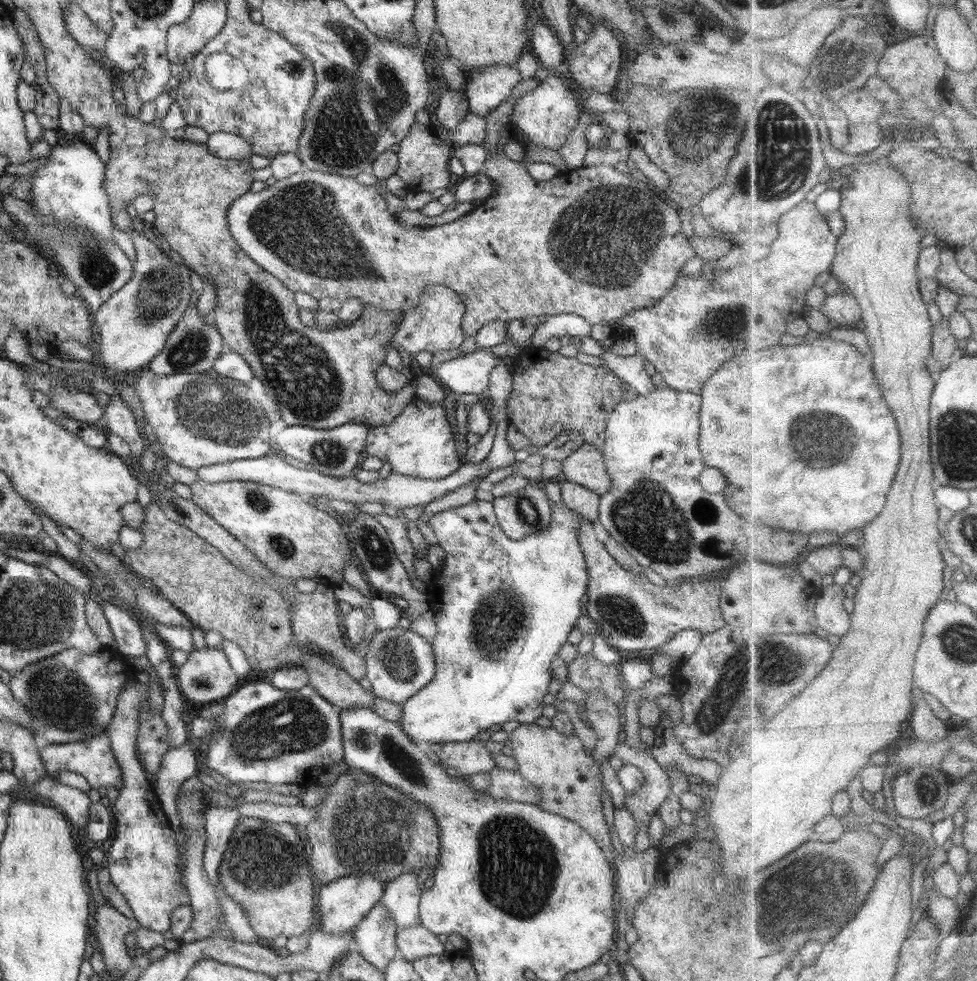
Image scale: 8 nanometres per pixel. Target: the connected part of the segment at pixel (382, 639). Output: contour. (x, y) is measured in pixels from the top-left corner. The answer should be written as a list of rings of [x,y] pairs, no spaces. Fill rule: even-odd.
[[[397,626],[378,631],[365,644],[368,647],[368,653],[363,657],[368,666],[365,678],[371,682],[372,692],[378,698],[400,705],[426,687],[436,672],[432,644],[410,629]]]

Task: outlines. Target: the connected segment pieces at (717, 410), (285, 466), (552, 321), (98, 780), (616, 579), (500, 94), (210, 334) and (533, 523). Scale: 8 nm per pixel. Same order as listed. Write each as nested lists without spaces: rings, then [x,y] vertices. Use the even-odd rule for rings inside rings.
[[[830,336],[825,339],[818,338],[813,343],[788,340],[787,344],[790,346],[776,345],[759,351],[743,351],[738,357],[724,362],[706,380],[700,389],[702,392],[702,410],[700,410],[702,426],[699,432],[699,449],[702,452],[702,460],[707,467],[718,469],[724,474],[726,490],[722,492],[722,497],[726,500],[728,507],[745,521],[760,521],[764,527],[784,528],[784,530],[802,532],[810,536],[814,532],[824,531],[838,532],[845,536],[856,528],[865,529],[886,509],[903,462],[902,431],[900,431],[898,417],[890,408],[890,403],[884,395],[880,379],[876,374],[875,355],[873,353],[862,354],[850,342],[832,340]]]
[[[498,359],[496,367],[492,369],[489,376],[488,394],[493,404],[490,411],[492,420],[496,424],[496,435],[492,449],[488,456],[478,464],[462,462],[461,467],[456,472],[450,474],[446,478],[438,480],[426,480],[423,478],[409,477],[399,474],[390,473],[386,478],[379,478],[372,483],[362,483],[355,476],[348,478],[334,478],[326,474],[320,474],[312,468],[299,468],[292,466],[282,458],[269,457],[258,458],[258,460],[240,460],[240,462],[230,462],[230,464],[216,464],[216,466],[204,466],[196,469],[198,478],[208,483],[242,481],[242,482],[258,482],[260,484],[268,484],[268,486],[276,486],[282,491],[298,494],[306,500],[313,497],[325,496],[328,499],[337,499],[346,503],[354,503],[365,506],[370,503],[381,503],[382,505],[391,505],[398,510],[411,507],[424,507],[434,500],[442,498],[446,494],[454,492],[461,486],[466,486],[474,480],[481,480],[488,476],[490,472],[498,470],[498,468],[506,468],[510,464],[514,464],[515,450],[508,444],[506,440],[506,432],[510,421],[508,418],[508,410],[506,410],[506,397],[510,395],[512,390],[512,372],[504,363],[504,359]]]
[[[556,314],[549,316],[548,320],[538,324],[531,340],[532,348],[543,347],[550,337],[564,337],[570,335],[590,336],[591,324],[580,316],[574,314]]]
[[[107,732],[96,734],[96,736],[80,740],[80,742],[69,742],[61,745],[48,744],[42,746],[40,750],[38,749],[38,752],[40,752],[40,758],[42,758],[42,764],[46,768],[45,772],[48,777],[54,777],[63,770],[69,770],[69,772],[84,776],[89,785],[95,789],[100,786],[105,786],[107,789],[110,786],[115,786],[117,789],[122,787],[120,766],[114,758],[112,744],[110,744]]]
[[[579,520],[577,538],[589,577],[586,612],[610,646],[630,657],[656,654],[678,632],[696,630],[703,636],[727,625],[720,610],[722,575],[684,581],[677,586],[658,586],[648,578],[625,570],[596,537],[592,522]]]
[[[489,67],[466,77],[464,96],[470,112],[487,117],[492,110],[509,100],[515,87],[522,83],[520,70],[514,67]]]
[[[190,305],[180,321],[176,323],[174,331],[170,333],[166,346],[152,362],[143,367],[143,370],[152,371],[158,375],[178,373],[204,373],[213,368],[214,360],[224,351],[224,340],[216,327],[207,324],[198,314],[196,305]]]
[[[535,481],[512,495],[492,502],[499,526],[511,540],[520,541],[552,523],[553,504]]]

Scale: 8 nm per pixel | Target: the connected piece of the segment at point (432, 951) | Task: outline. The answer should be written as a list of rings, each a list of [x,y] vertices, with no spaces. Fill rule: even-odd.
[[[422,923],[410,928],[397,928],[396,948],[399,957],[410,962],[422,956],[450,953],[449,946],[440,942]]]

